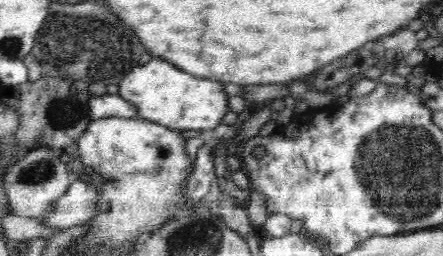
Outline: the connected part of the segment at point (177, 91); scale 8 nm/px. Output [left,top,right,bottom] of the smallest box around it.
[118,58,228,133]

